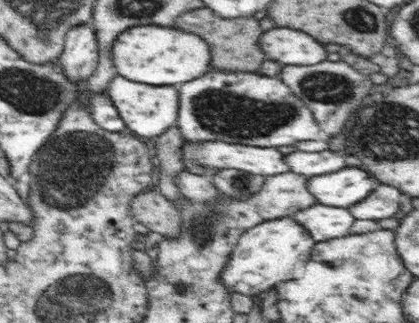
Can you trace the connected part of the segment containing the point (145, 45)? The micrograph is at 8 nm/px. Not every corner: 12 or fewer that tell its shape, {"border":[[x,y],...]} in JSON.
{"border":[[127,29],[113,45],[118,75],[177,85],[205,75],[211,49],[195,33]]}

